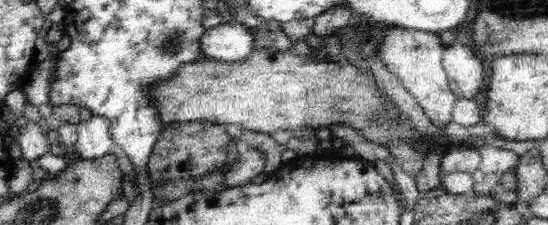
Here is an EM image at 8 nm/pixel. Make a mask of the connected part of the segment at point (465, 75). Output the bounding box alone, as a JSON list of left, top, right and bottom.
[442,41,488,98]

